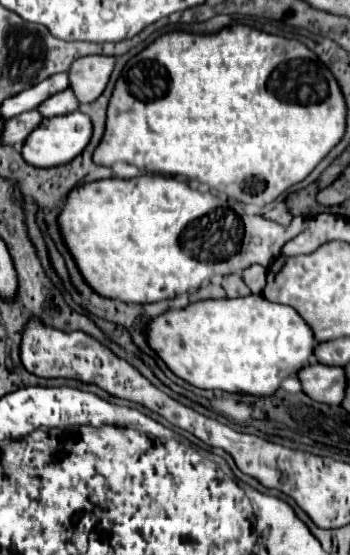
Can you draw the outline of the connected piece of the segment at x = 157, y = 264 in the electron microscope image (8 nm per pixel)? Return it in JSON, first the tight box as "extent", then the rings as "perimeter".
{"extent":[58,174,306,304],"perimeter":[[[144,174],[130,180],[104,178],[74,186],[58,214],[58,226],[80,274],[96,294],[120,298],[122,302],[148,304],[174,298],[190,288],[200,288],[216,274],[240,274],[252,264],[270,266],[280,256],[280,248],[306,230],[306,220],[294,216],[288,226],[282,226],[262,216],[238,214],[210,192],[192,190],[176,178]]]}

